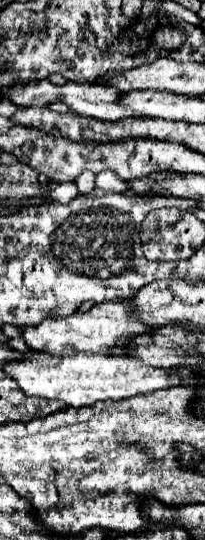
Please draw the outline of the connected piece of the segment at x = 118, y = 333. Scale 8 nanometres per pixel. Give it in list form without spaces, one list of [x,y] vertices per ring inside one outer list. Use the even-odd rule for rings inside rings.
[[[113,301],[113,303],[97,303],[89,311],[73,311],[67,317],[49,317],[43,319],[37,327],[21,327],[21,337],[25,343],[33,349],[53,351],[53,355],[61,353],[73,353],[73,351],[91,351],[91,353],[115,353],[119,355],[121,349],[129,343],[133,335],[147,333],[149,327],[143,323],[137,323],[135,319],[129,319],[125,315],[125,303]]]

